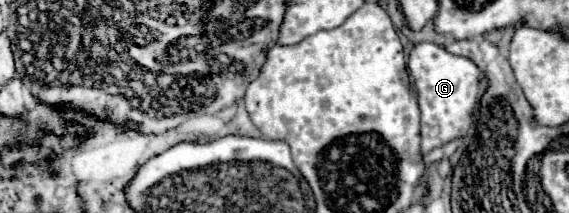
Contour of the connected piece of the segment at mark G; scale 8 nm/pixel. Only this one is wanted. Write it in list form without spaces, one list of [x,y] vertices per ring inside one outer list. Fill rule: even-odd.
[[[422,42],[410,52],[408,70],[414,78],[422,112],[422,154],[466,136],[468,128],[472,126],[474,106],[478,102],[478,82],[482,78],[478,66],[468,58],[450,54],[438,44]]]

